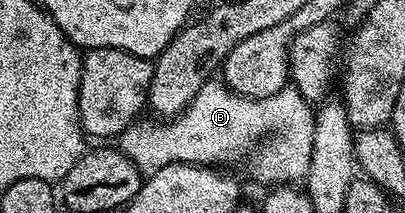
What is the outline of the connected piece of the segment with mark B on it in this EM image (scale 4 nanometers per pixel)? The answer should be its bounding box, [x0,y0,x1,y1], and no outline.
[118,78,316,186]

